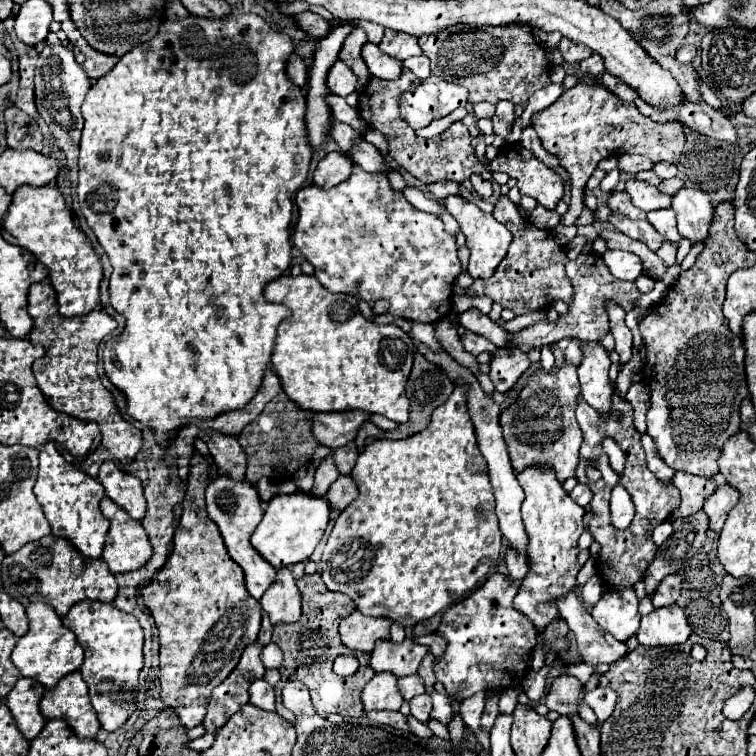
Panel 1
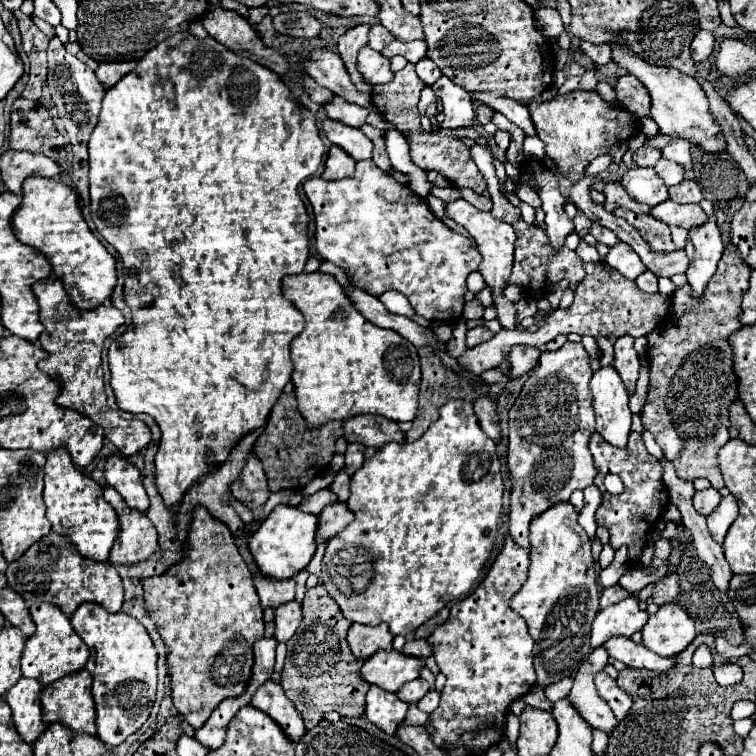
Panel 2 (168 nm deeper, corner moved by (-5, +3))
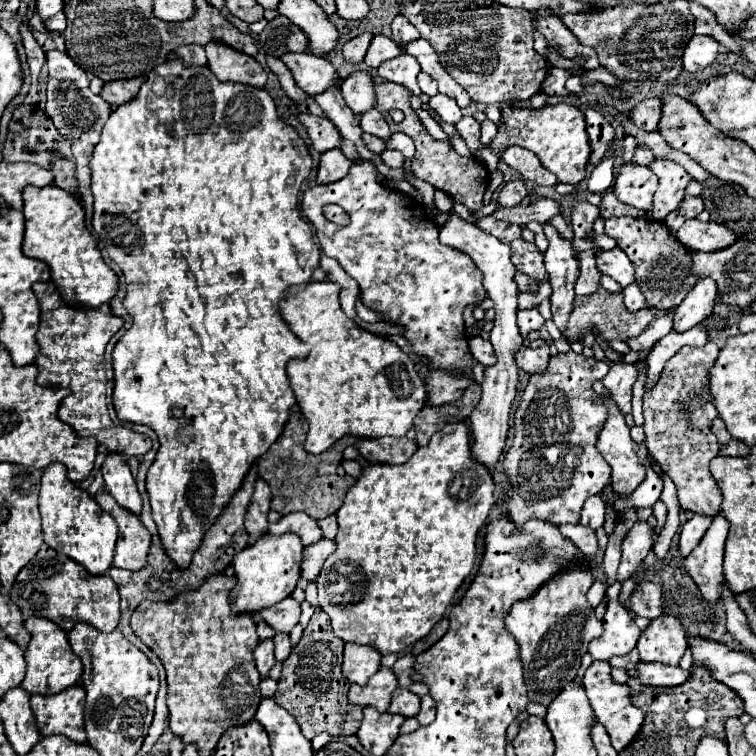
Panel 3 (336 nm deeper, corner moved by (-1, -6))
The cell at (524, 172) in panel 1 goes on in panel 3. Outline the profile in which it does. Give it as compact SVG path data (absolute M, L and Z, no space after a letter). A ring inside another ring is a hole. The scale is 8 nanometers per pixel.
M549 222L543 224L543 228L549 240L549 250L545 252L545 268L549 274L549 284L553 288L551 320L561 330L561 334L565 334L569 314L573 310L573 300L575 300L573 286L579 276L579 266L577 260L573 258L571 240L563 240Z

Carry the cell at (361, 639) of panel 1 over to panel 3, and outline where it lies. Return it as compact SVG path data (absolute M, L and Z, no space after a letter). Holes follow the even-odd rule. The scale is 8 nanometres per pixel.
M345 644L343 658L343 676L359 686L365 686L367 680L379 670L381 654L373 652L373 648L361 648L357 644Z

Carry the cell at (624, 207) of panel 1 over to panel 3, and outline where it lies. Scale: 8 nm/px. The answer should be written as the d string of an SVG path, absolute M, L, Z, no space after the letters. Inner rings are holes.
M607 190L607 192L603 194L603 200L601 200L601 204L599 204L599 212L601 212L599 216L601 216L603 220L613 218L613 216L633 216L633 218L647 216L645 212L641 212L641 210L629 206L629 204L621 204L621 202L613 196L611 190Z

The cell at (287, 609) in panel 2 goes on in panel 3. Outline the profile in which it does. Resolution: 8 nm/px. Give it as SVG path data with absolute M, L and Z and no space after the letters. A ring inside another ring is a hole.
M277 634L277 636L273 638L273 642L275 642L275 658L277 658L277 662L287 660L289 654L291 654L289 636L287 636L287 634Z

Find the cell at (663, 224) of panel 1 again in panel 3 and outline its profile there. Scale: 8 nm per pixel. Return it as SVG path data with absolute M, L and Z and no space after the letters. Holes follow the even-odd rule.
M689 220L677 230L677 240L685 244L689 250L697 252L717 252L721 248L729 248L735 244L739 236L715 222L701 222L701 220Z

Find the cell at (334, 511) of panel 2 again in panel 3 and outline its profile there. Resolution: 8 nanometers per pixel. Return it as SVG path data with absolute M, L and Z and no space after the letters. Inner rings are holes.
M319 540L317 544L311 544L309 548L303 550L303 560L301 560L301 578L307 582L315 582L325 560L335 552L335 542L333 540Z

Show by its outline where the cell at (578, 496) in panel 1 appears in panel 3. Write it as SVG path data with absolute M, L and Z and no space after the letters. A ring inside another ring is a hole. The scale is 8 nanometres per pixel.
M593 496L593 498L589 498L589 500L585 502L585 506L583 506L581 524L597 530L597 528L601 528L603 522L605 522L605 512L607 512L607 508L605 508L605 502L601 500L601 496Z

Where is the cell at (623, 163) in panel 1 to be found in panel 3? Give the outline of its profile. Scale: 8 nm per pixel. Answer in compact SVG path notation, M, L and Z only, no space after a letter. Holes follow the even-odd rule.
M637 146L635 154L633 154L633 162L635 162L635 164L649 166L653 160L655 160L655 156L653 156L653 152L651 152L647 146Z

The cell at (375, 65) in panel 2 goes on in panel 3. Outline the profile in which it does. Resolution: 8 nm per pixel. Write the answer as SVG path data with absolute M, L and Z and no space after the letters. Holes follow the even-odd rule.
M355 72L341 84L343 98L353 114L363 114L373 108L373 78L367 72Z

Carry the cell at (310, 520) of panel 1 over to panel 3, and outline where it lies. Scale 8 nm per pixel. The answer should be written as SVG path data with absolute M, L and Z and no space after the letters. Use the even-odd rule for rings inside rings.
M265 534L253 546L241 550L231 562L237 578L237 584L231 590L233 614L239 612L255 614L261 612L263 608L269 608L285 600L295 590L295 584L301 576L299 570L301 554L303 554L303 544L301 540L297 540L297 536L273 536L273 534Z

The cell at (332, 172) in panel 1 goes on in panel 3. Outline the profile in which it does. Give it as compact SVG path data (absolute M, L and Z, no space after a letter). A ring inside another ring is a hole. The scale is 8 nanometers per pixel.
M327 150L325 154L321 154L321 162L319 162L319 170L317 170L317 184L331 184L341 180L349 168L351 168L351 160L339 150Z

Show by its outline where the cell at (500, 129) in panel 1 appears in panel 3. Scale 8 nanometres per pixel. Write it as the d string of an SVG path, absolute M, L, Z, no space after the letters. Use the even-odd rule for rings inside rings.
M513 180L513 182L507 182L499 194L497 194L497 204L503 206L503 208L513 208L513 206L519 206L521 200L527 196L527 188L523 184L523 180Z

